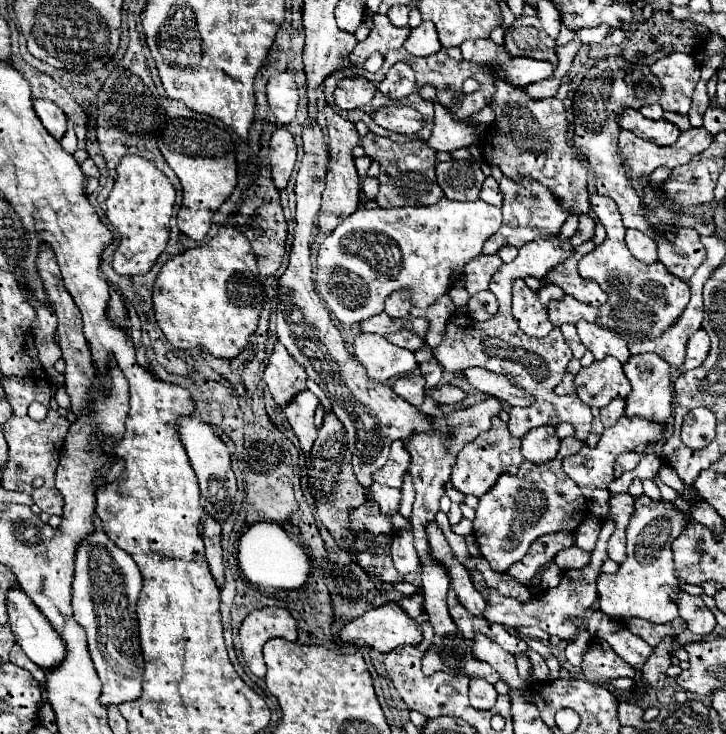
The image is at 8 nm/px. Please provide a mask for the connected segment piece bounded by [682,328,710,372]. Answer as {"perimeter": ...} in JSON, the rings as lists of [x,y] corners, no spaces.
{"perimeter":[[[700,328],[700,330],[690,338],[690,342],[688,342],[688,350],[686,350],[686,364],[684,364],[682,372],[686,372],[686,370],[692,370],[692,368],[700,366],[700,364],[706,360],[708,350],[710,350],[710,338],[708,338],[708,334]]]}

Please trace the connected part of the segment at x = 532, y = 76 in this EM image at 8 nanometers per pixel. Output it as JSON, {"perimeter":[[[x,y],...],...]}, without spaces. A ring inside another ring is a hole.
{"perimeter":[[[512,58],[510,64],[502,66],[502,76],[518,86],[528,86],[532,82],[540,82],[544,78],[552,78],[554,66],[550,62],[534,60],[534,58]]]}

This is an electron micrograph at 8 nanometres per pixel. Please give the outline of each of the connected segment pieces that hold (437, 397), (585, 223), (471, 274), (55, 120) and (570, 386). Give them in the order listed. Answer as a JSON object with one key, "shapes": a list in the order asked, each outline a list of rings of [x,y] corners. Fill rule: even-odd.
{"shapes":[[[[452,384],[436,386],[436,388],[428,390],[426,396],[430,396],[436,404],[458,404],[458,402],[462,402],[466,398],[466,394],[460,388],[452,386]]],[[[582,214],[582,216],[578,216],[578,228],[576,228],[574,236],[570,238],[570,244],[576,248],[582,242],[590,240],[592,234],[594,234],[594,220],[588,214]]],[[[478,256],[478,260],[470,260],[470,264],[466,264],[464,268],[464,276],[466,276],[466,290],[470,296],[488,290],[490,278],[492,274],[502,266],[502,260],[498,256]]],[[[34,100],[34,110],[42,120],[44,128],[50,132],[50,136],[54,136],[56,140],[62,140],[68,128],[68,120],[64,112],[58,106],[54,106],[50,100]]],[[[564,374],[561,383],[554,389],[557,395],[572,395],[574,394],[574,376],[572,374]]]]}

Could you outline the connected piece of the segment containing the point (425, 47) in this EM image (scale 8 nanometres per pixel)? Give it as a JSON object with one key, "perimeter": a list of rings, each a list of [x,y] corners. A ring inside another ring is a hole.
{"perimeter":[[[422,22],[418,28],[414,28],[408,40],[404,42],[404,48],[414,56],[428,56],[428,54],[438,52],[442,46],[438,44],[438,34],[436,34],[434,24]]]}

